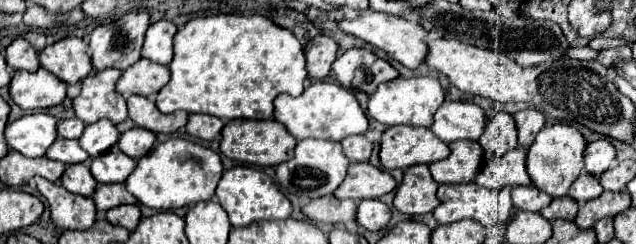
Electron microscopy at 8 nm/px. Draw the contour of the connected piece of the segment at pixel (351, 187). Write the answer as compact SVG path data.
M355 162L349 166L349 172L343 184L335 190L335 196L339 200L351 198L359 208L361 200L380 200L383 194L389 194L395 186L397 182L387 170L375 168L369 162Z

